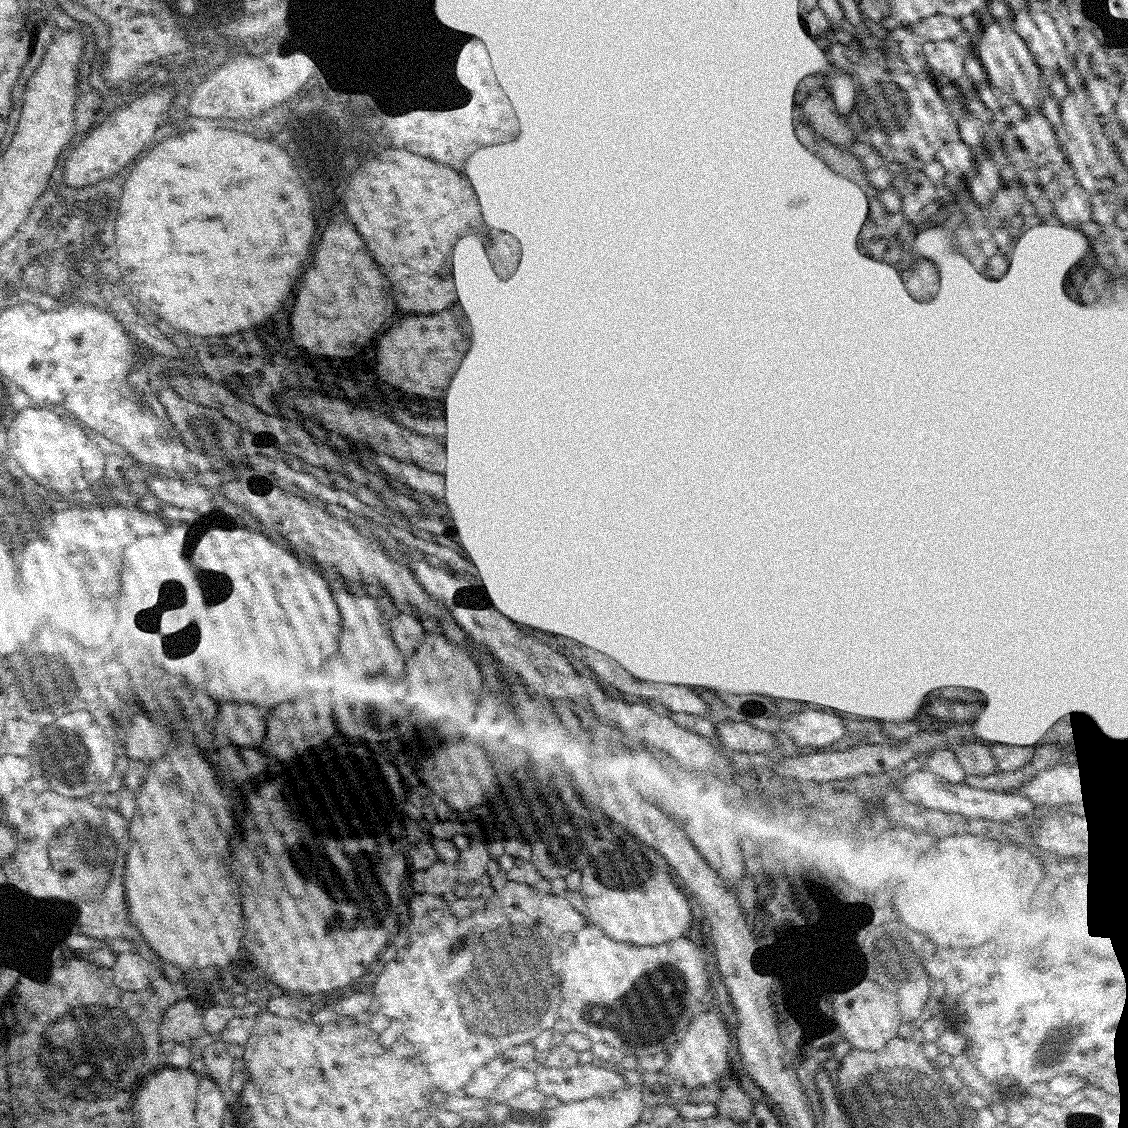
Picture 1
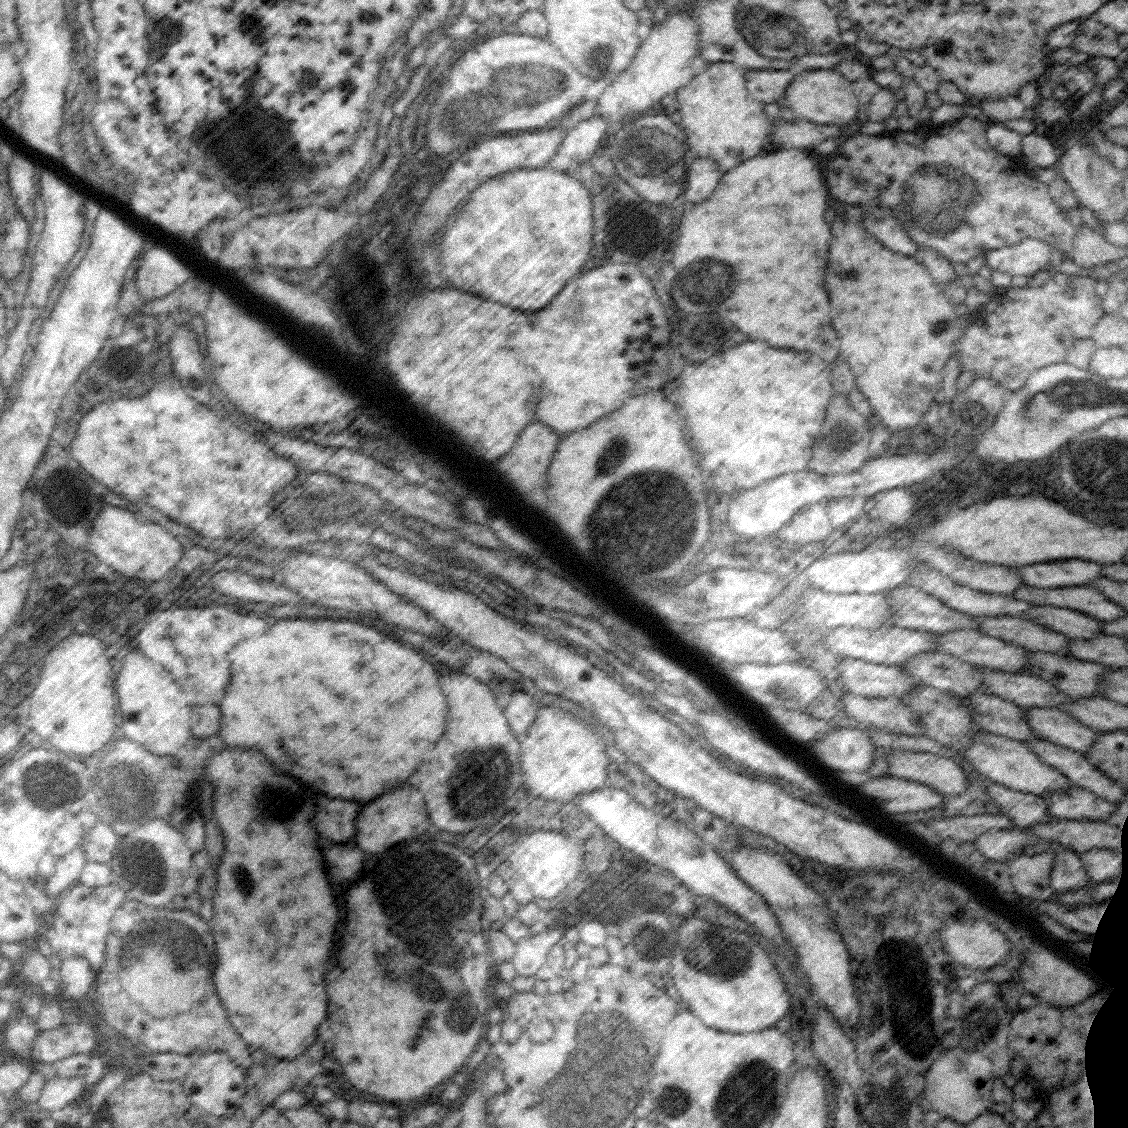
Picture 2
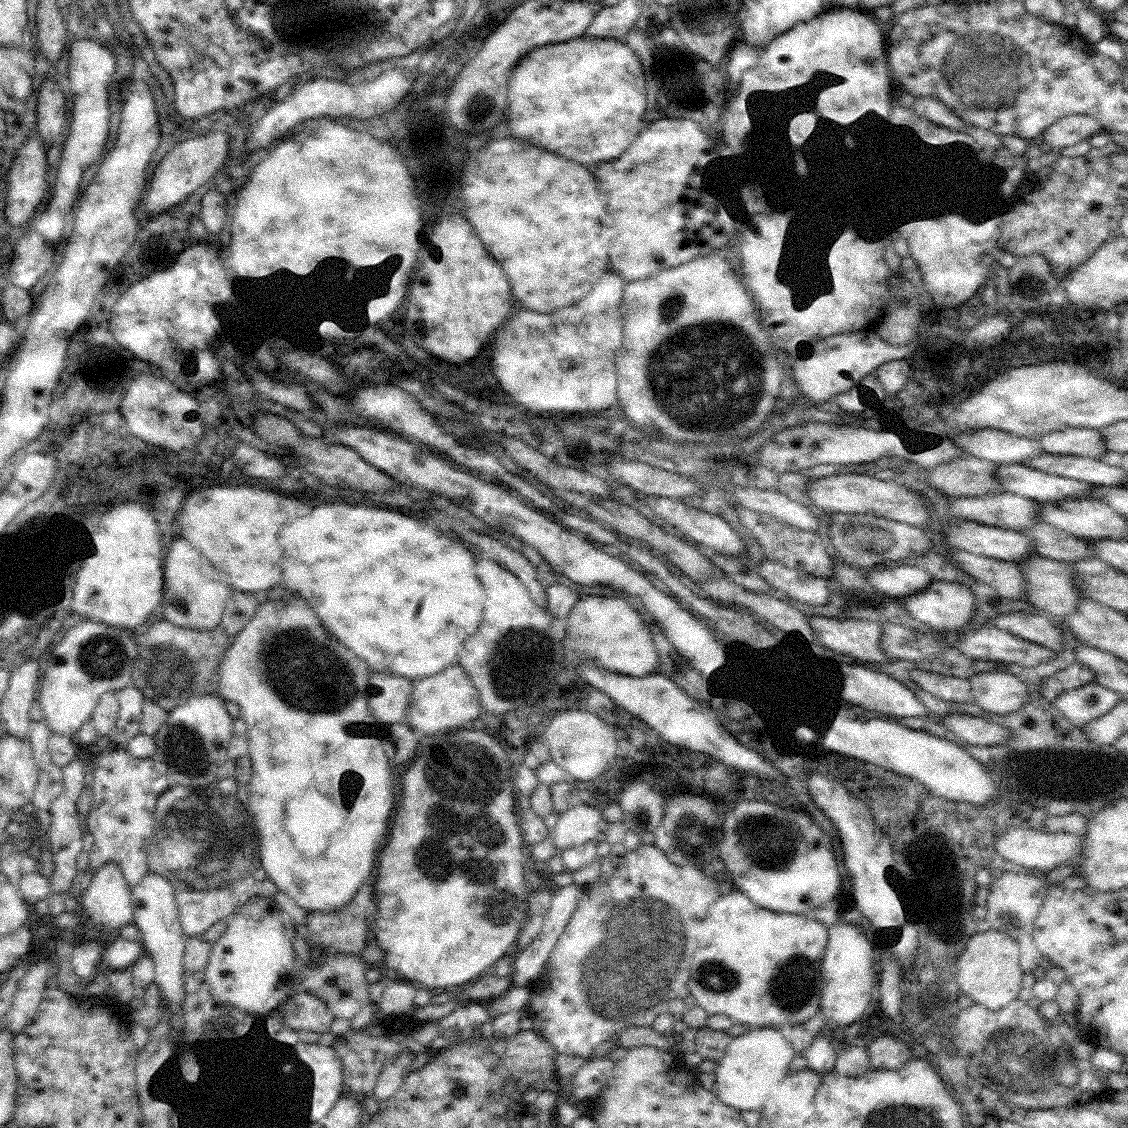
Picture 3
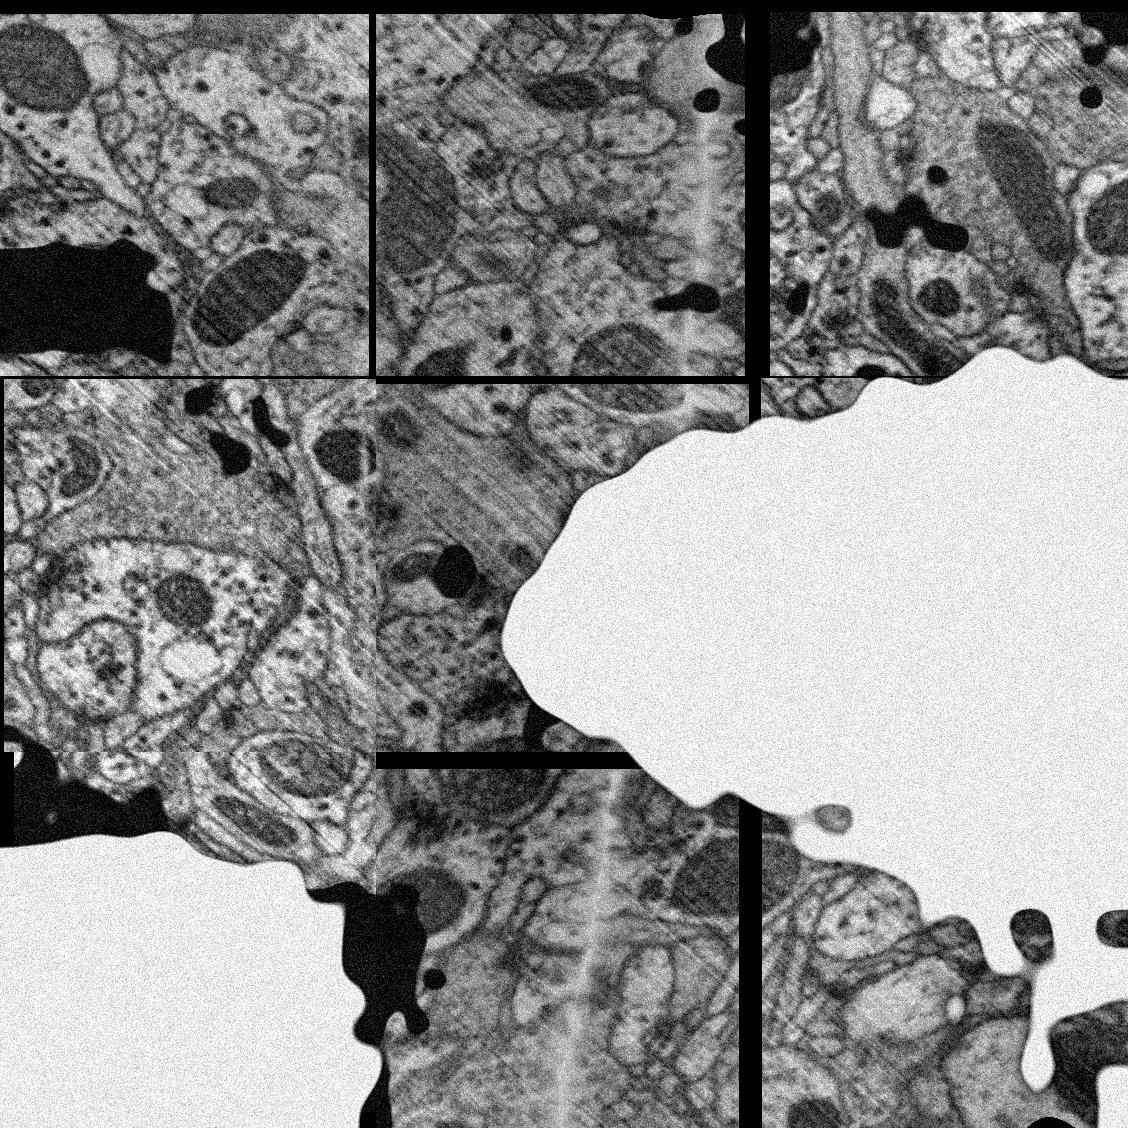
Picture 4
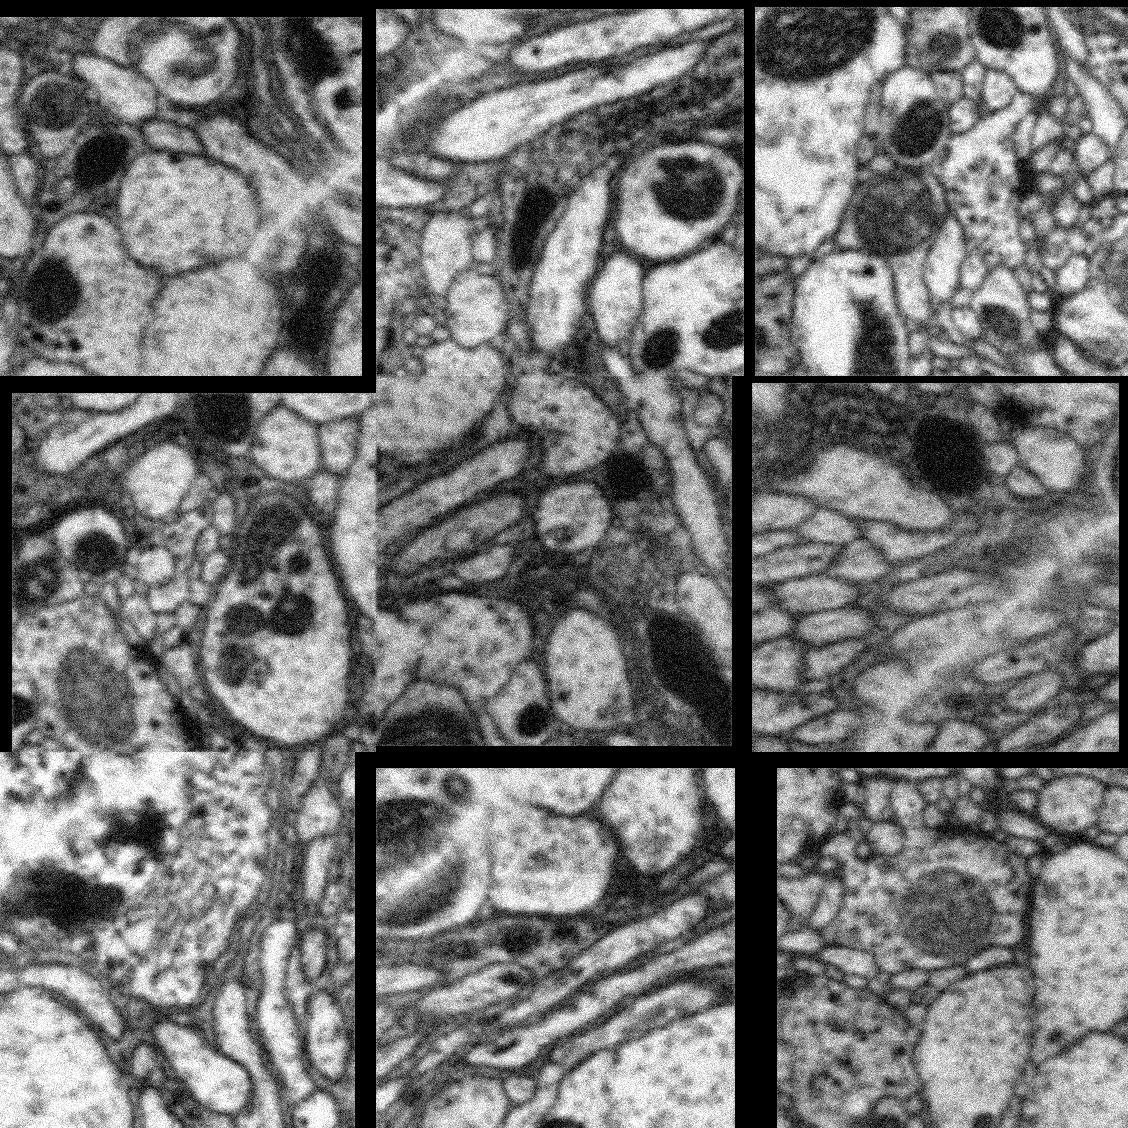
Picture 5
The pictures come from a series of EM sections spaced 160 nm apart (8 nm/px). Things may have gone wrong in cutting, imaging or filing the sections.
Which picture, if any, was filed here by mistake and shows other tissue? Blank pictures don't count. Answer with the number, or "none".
4

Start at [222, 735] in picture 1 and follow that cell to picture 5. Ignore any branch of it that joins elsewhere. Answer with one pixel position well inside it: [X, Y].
[338, 439]

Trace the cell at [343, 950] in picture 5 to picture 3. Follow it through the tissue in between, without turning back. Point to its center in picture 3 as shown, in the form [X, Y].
[14, 68]

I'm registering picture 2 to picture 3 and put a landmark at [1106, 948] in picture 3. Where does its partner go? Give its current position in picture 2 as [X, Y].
[1074, 1056]

